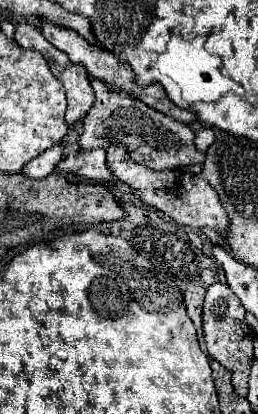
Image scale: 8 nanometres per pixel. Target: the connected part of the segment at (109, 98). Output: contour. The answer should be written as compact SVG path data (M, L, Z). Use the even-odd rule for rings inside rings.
M92 79L92 89L96 93L96 103L86 115L82 123L82 135L80 135L80 149L106 149L108 145L124 145L130 149L132 161L138 165L162 171L162 169L176 169L182 165L194 165L204 161L204 153L196 151L194 147L194 133L188 125L182 125L180 121L144 105L142 101L132 99L126 93L110 91L104 81Z

